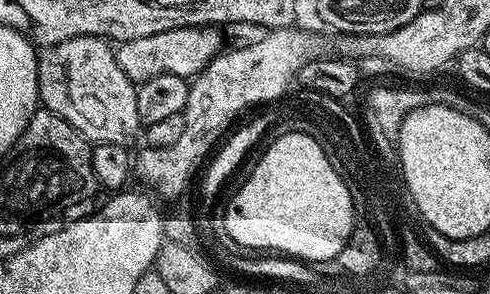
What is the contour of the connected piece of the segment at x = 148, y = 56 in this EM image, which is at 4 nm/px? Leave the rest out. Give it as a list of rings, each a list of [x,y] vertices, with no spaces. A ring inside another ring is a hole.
[[[207,25],[201,29],[175,29],[159,35],[146,35],[143,39],[130,39],[115,46],[118,67],[126,71],[133,83],[143,83],[160,75],[194,78],[225,48],[219,28]]]

